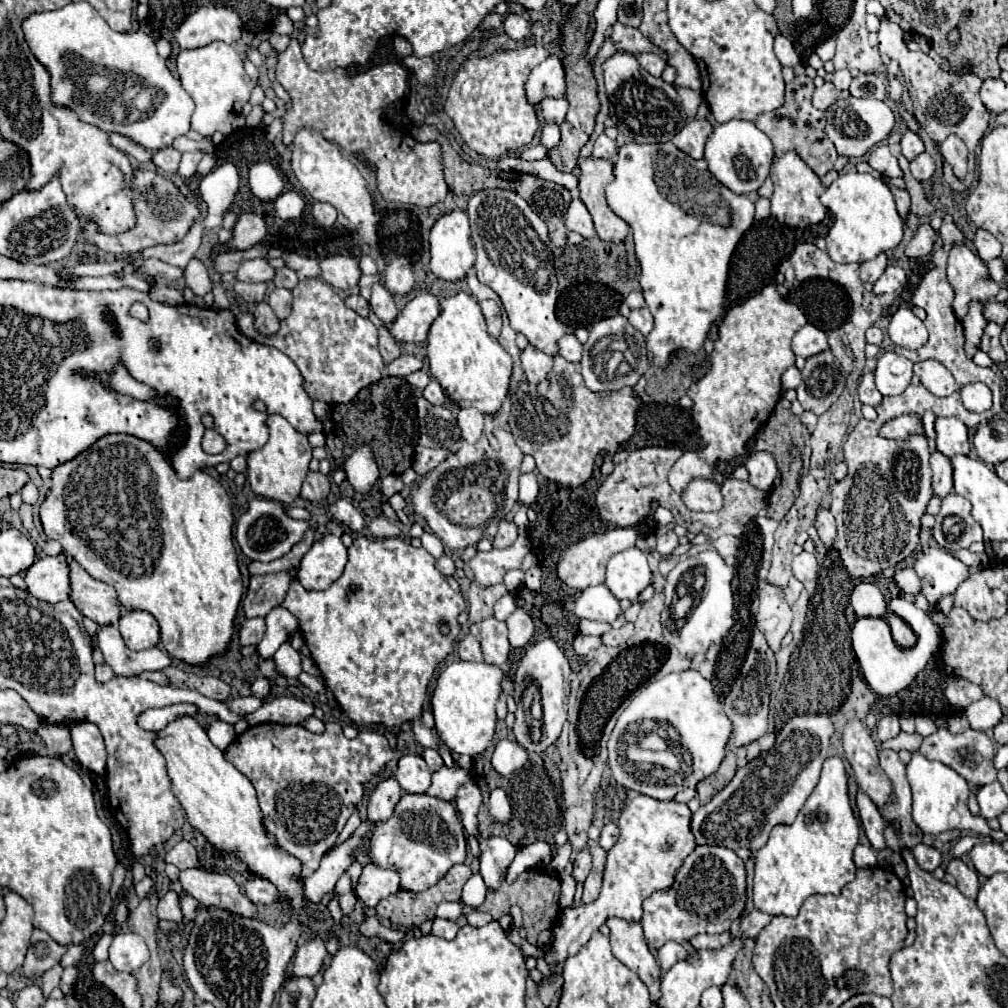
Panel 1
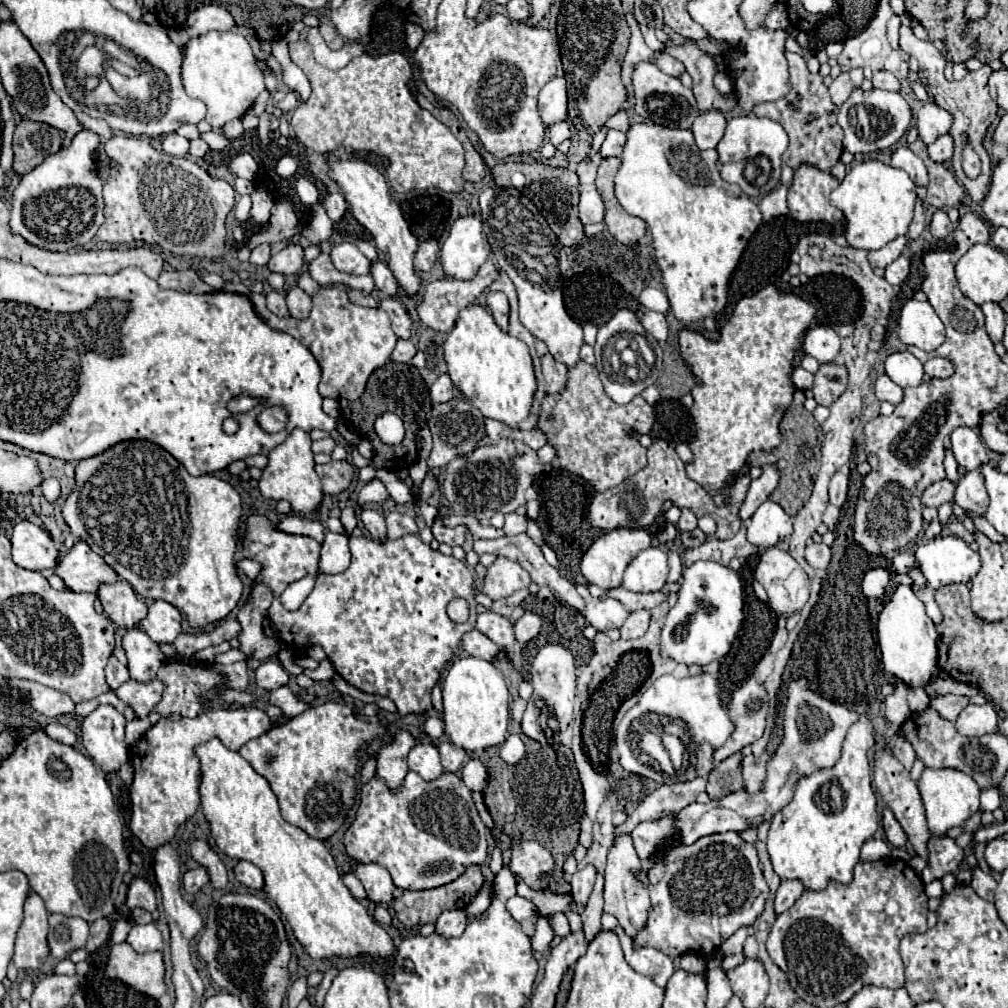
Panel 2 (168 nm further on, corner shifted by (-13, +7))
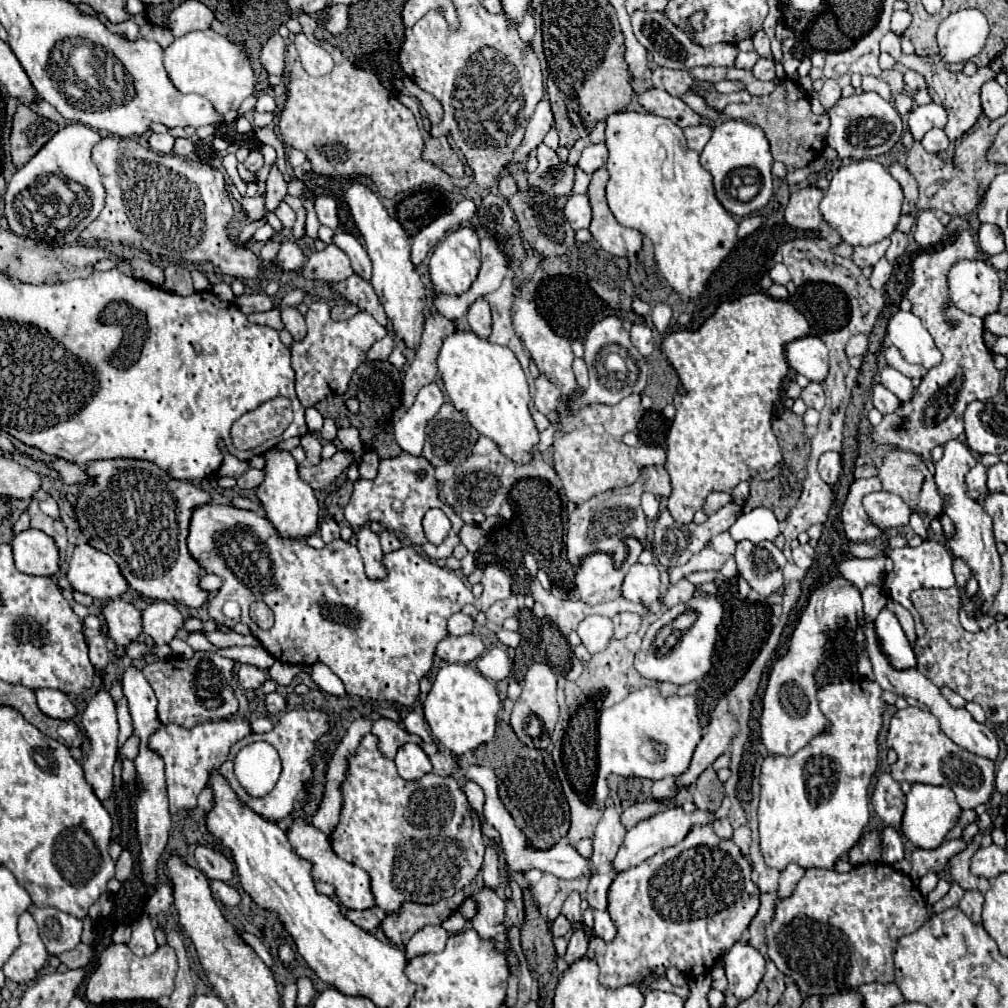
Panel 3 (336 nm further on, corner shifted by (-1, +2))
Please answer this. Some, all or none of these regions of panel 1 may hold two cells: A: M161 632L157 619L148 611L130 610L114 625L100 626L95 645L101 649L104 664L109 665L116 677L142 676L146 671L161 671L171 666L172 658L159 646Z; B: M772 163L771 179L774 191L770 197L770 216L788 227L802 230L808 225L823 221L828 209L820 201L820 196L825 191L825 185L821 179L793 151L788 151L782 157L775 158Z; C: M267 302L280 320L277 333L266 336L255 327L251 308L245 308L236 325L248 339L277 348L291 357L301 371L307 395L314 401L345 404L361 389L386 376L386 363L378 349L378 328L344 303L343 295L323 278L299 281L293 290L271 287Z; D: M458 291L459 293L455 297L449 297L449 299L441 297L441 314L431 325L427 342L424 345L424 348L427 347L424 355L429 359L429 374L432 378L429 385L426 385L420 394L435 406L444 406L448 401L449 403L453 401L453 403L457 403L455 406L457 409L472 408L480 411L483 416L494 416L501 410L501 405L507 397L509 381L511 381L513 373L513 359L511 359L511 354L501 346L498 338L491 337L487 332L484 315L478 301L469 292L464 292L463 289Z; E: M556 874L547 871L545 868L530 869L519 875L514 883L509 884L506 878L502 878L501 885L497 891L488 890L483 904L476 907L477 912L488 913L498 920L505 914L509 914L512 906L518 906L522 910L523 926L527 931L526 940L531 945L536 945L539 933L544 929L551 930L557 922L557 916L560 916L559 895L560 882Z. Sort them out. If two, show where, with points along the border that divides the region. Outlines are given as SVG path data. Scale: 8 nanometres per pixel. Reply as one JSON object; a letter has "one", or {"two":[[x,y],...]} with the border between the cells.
{"A":{"two":[[116,624],[124,642],[133,650],[158,645]]},"B":"one","C":{"two":[[292,290],[290,312],[280,320]]},"D":{"two":[[432,378],[438,382],[448,400]]},"E":"one"}

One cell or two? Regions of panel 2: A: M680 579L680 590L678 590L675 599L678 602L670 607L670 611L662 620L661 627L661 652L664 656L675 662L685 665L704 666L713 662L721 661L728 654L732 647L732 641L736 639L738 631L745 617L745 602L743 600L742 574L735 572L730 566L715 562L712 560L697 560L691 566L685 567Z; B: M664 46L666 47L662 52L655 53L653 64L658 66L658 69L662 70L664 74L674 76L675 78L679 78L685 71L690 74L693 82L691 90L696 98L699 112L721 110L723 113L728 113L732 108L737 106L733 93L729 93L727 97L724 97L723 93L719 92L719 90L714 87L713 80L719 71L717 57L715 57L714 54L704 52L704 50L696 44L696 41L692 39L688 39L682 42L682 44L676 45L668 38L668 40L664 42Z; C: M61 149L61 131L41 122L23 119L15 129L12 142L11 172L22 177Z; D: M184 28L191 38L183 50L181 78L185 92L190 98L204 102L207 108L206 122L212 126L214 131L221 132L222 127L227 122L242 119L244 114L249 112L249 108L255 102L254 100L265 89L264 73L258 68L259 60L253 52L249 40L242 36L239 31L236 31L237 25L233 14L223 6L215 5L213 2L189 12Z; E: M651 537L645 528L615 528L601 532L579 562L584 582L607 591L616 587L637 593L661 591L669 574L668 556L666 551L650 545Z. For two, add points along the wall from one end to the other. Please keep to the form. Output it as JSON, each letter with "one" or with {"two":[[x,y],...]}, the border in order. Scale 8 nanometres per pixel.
{"A":"one","B":{"two":[[662,51],[675,57],[684,66],[685,70]]},"C":"one","D":{"two":[[235,30],[211,30],[208,33],[191,38]]},"E":{"two":[[651,545],[640,549],[626,563],[619,586]]}}

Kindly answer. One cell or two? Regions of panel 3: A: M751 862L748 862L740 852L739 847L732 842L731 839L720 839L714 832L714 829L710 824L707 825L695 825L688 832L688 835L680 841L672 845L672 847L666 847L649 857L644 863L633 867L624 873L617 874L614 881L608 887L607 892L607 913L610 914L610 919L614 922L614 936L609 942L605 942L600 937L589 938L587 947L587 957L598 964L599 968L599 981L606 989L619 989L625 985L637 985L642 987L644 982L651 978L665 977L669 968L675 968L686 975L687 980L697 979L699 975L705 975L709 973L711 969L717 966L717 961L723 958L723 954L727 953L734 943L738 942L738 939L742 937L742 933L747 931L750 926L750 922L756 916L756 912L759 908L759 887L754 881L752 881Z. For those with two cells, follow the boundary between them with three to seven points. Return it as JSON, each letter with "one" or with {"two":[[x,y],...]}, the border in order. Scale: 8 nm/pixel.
{"A":"one"}

